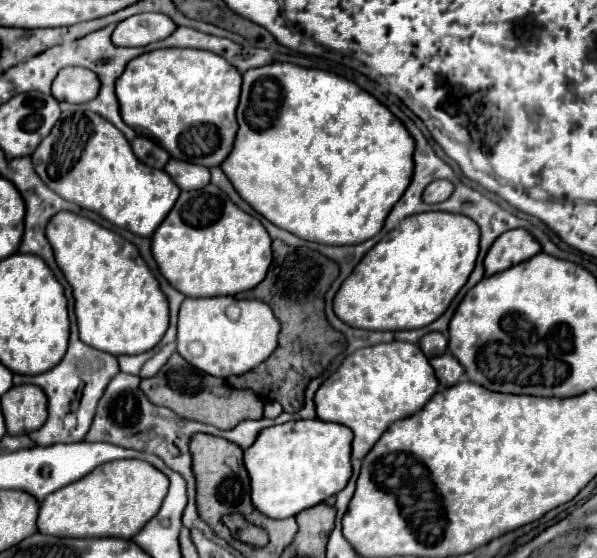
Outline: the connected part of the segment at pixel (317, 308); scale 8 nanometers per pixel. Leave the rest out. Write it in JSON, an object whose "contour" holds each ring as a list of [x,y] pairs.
{"contour":[[[274,240],[272,248],[274,260],[268,270],[268,276],[258,284],[258,288],[238,294],[238,298],[258,298],[268,302],[274,316],[280,320],[278,346],[272,352],[272,356],[264,360],[260,366],[246,374],[230,376],[226,378],[226,382],[232,388],[248,388],[256,392],[256,396],[262,400],[278,400],[284,412],[292,414],[304,406],[304,390],[308,382],[320,376],[330,366],[330,362],[346,348],[344,334],[328,324],[324,312],[324,294],[328,292],[330,284],[338,278],[340,268],[334,260],[306,246],[292,248],[280,240]]]}

